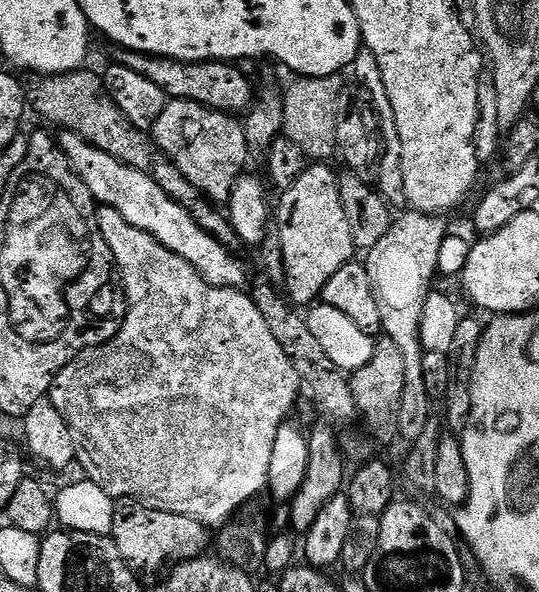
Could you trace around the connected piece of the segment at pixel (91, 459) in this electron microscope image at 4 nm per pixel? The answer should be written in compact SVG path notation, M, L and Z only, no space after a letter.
M103 207L98 210L97 216L99 233L109 247L118 280L121 282L125 312L121 317L119 333L113 340L77 354L56 375L55 382L51 385L49 399L61 415L61 419L65 419L65 427L69 431L75 448L75 461L87 472L84 473L86 480L97 483L97 487L104 489L113 499L132 497L135 500L132 502L140 506L173 515L185 515L189 519L197 519L197 523L207 526L208 530L218 530L238 514L235 512L246 501L253 500L259 492L263 493L268 488L269 463L272 458L274 440L277 439L278 428L288 420L287 412L294 407L295 399L299 393L301 394L299 376L297 371L293 371L293 363L289 363L285 351L281 351L277 339L273 339L265 319L261 316L261 311L257 311L253 299L246 292L239 293L243 291L238 288L224 289L221 285L209 285L192 265L185 263L185 259L181 259L181 255L157 243L153 235L125 223L125 219L117 215L117 211Z

